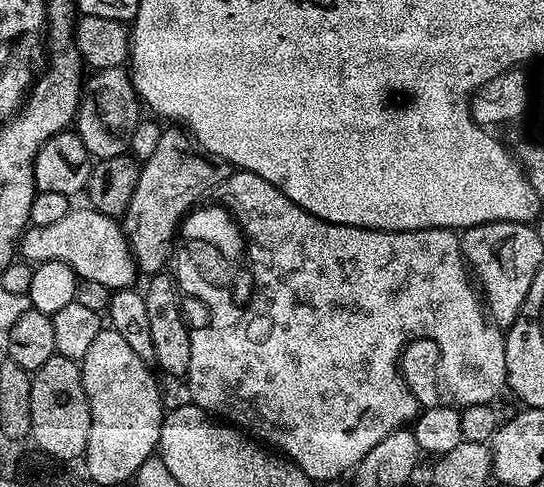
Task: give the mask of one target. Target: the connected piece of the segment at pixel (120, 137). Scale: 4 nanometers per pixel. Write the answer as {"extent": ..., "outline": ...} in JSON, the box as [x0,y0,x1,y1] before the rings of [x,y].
{"extent":[75,67,141,160],"outline":[[[126,67],[92,71],[86,81],[75,119],[75,131],[94,159],[108,160],[124,155],[131,144],[132,134],[141,121],[141,101]]]}

